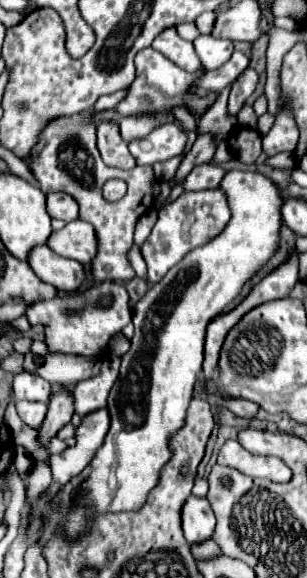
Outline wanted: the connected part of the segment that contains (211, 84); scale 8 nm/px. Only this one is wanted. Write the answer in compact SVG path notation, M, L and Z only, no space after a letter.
M233 52L229 62L225 62L221 68L205 72L197 86L191 88L191 94L195 96L207 96L207 94L219 94L227 84L231 84L245 68L249 66L249 58L243 52Z

